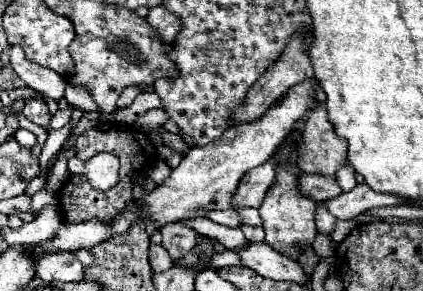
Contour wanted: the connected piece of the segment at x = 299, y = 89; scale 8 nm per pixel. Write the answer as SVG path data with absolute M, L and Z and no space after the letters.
M307 80L305 84L297 84L293 90L289 90L281 104L271 106L259 120L251 124L231 126L227 128L217 140L191 148L187 156L181 160L177 168L173 168L171 176L157 184L153 192L145 192L139 200L135 200L125 212L121 212L117 218L103 222L99 218L83 220L77 224L61 224L53 236L51 242L37 244L41 252L77 252L77 250L91 250L93 246L107 242L115 234L125 234L131 230L131 226L141 220L155 222L155 228L161 230L167 224L181 222L181 220L193 220L193 218L207 218L205 212L211 210L225 210L229 208L229 200L233 196L233 190L237 190L239 180L243 174L251 168L257 168L265 164L275 150L285 142L287 134L293 130L295 122L301 120L305 114L309 114L311 106L315 104L313 98L313 86L315 80Z

